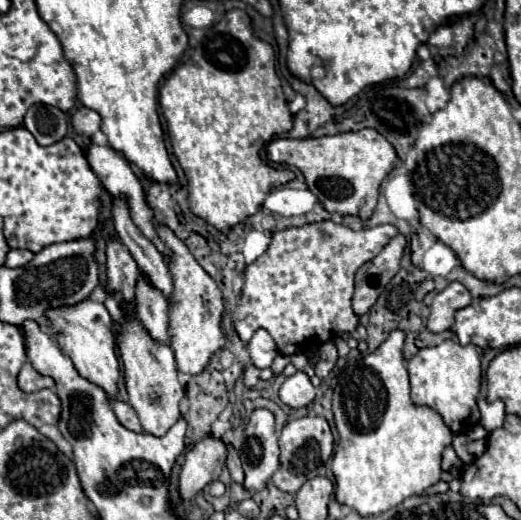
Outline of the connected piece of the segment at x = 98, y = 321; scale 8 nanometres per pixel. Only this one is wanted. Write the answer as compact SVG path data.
M81 300L81 304L73 304L69 308L49 308L45 312L49 316L53 336L57 336L59 346L63 352L73 360L77 372L91 380L93 384L101 386L109 398L115 398L117 394L117 380L119 380L119 356L115 350L115 338L113 338L113 320L107 312L107 308L95 300Z

